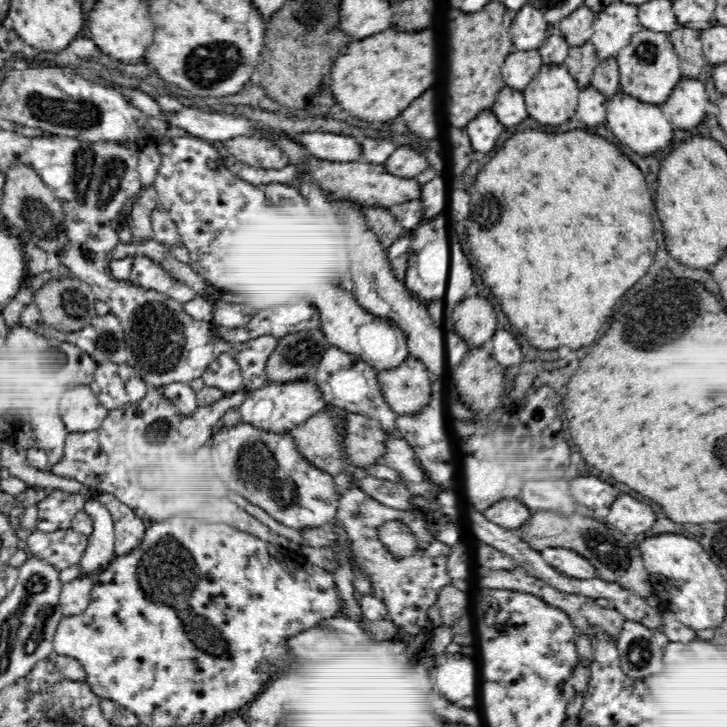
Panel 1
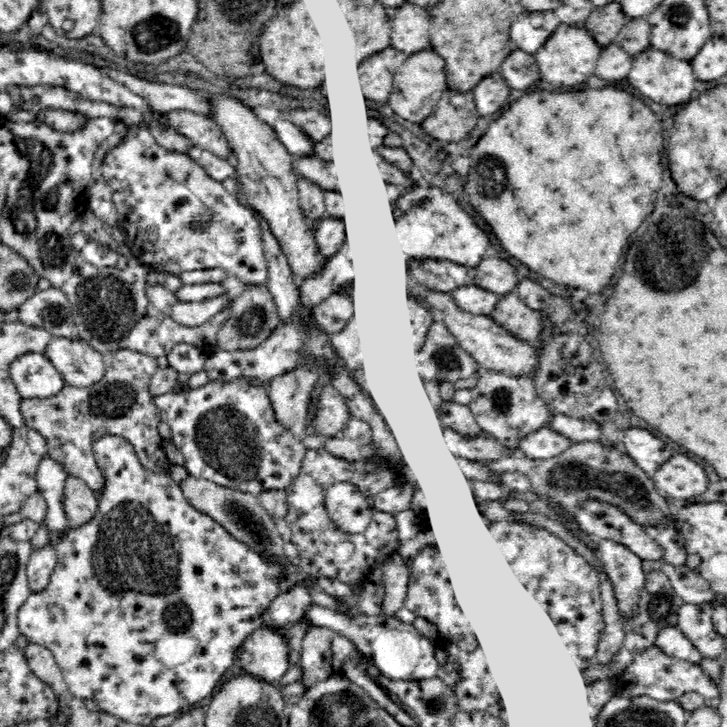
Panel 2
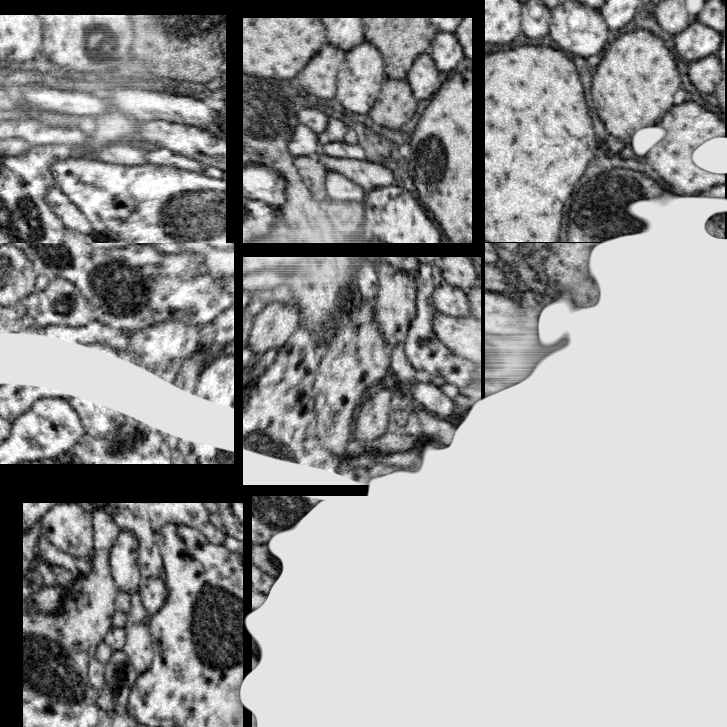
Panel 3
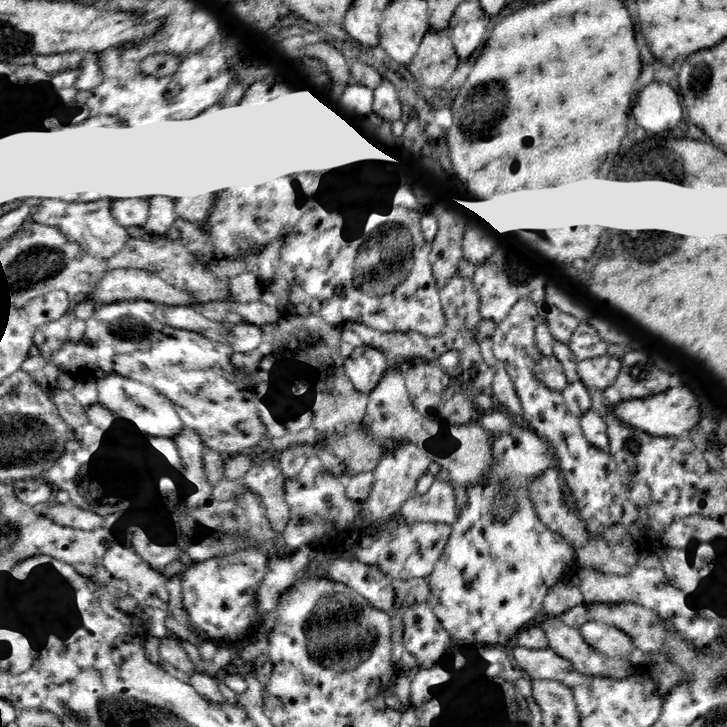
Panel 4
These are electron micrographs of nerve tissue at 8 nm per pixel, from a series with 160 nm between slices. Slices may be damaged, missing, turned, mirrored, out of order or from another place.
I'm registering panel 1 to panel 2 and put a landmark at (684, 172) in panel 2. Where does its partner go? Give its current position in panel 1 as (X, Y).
(676, 225)

